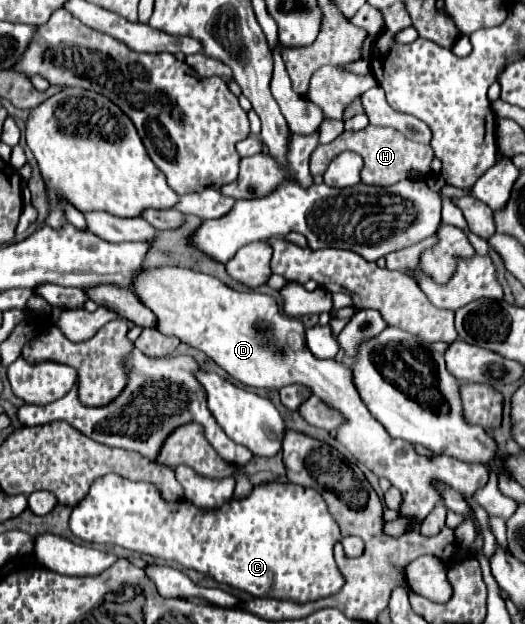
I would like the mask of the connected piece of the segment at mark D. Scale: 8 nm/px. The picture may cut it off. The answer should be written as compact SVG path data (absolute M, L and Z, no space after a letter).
M155 268L139 272L135 290L147 308L159 318L159 332L175 336L181 342L199 348L215 360L235 380L277 390L289 384L307 386L313 396L343 416L335 440L343 444L363 466L379 478L387 478L403 494L401 514L423 520L435 504L443 500L435 482L441 482L463 496L473 496L489 480L489 470L479 464L459 462L451 456L421 456L409 442L391 438L363 404L353 382L353 372L335 358L321 360L305 344L305 326L283 314L275 298L259 292L239 292L225 286L219 278L189 268Z

